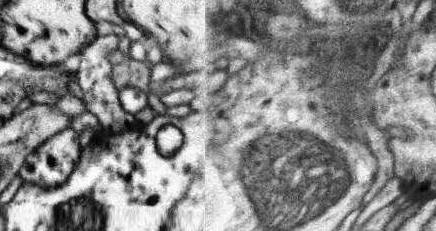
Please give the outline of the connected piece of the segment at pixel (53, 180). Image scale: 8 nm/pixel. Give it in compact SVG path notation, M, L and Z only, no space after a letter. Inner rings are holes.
M70 128L62 129L25 156L18 177L42 189L60 186L74 169L80 148L78 134Z

